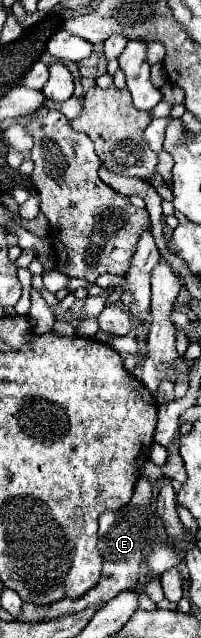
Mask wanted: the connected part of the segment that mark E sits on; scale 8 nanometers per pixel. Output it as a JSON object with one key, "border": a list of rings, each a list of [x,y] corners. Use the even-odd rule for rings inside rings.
{"border":[[[139,479],[129,505],[125,505],[119,511],[105,511],[99,517],[99,543],[97,543],[97,547],[101,549],[101,557],[103,557],[103,573],[101,573],[101,579],[95,585],[95,589],[85,593],[81,599],[75,599],[75,601],[61,599],[53,605],[45,605],[45,607],[23,603],[19,621],[45,621],[45,619],[49,621],[49,619],[57,619],[63,615],[73,615],[93,603],[111,601],[113,597],[117,597],[117,593],[133,589],[139,581],[141,563],[155,541],[155,513],[151,509],[151,491],[153,491],[153,485],[147,479]]]}

